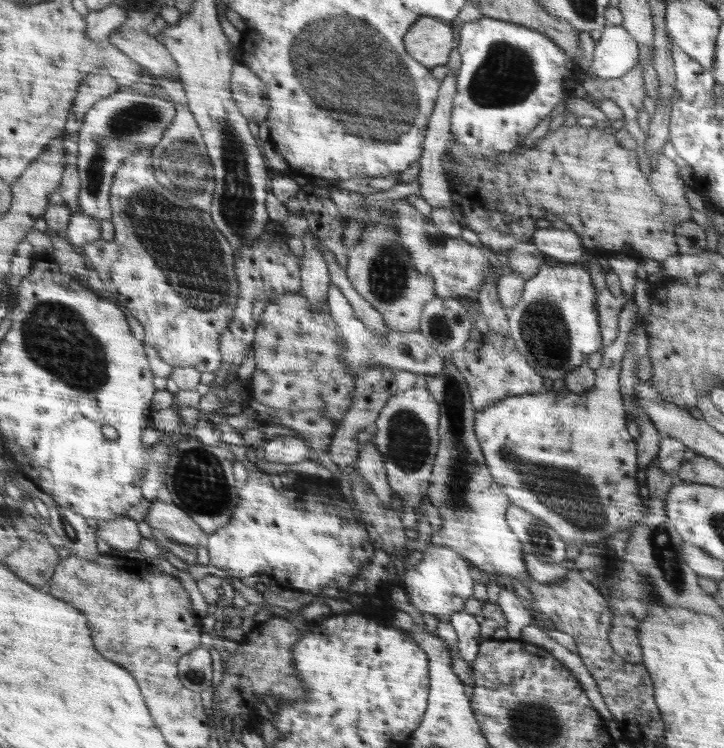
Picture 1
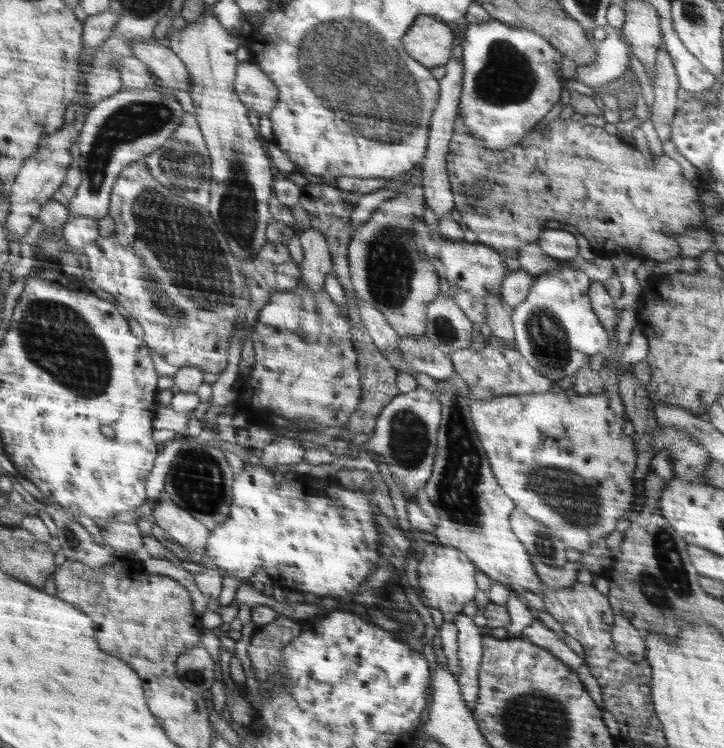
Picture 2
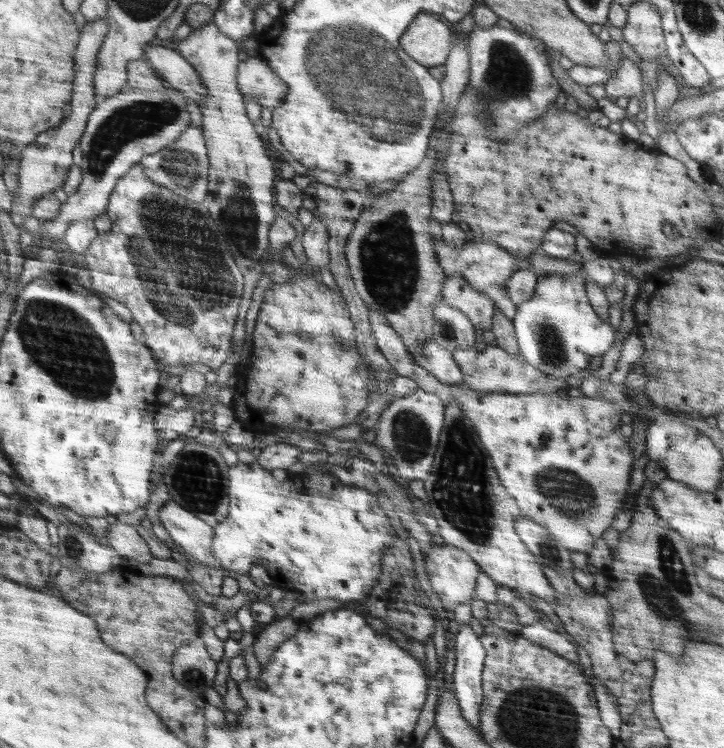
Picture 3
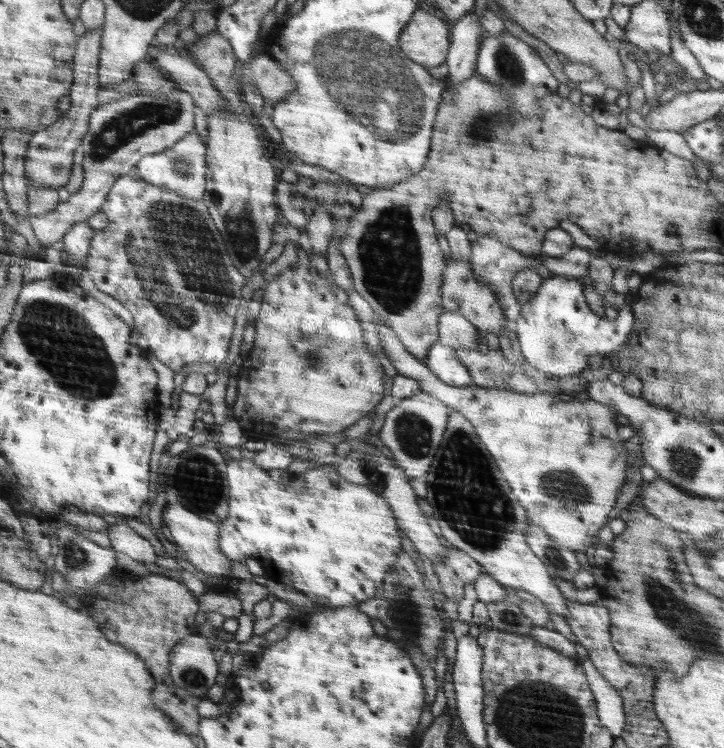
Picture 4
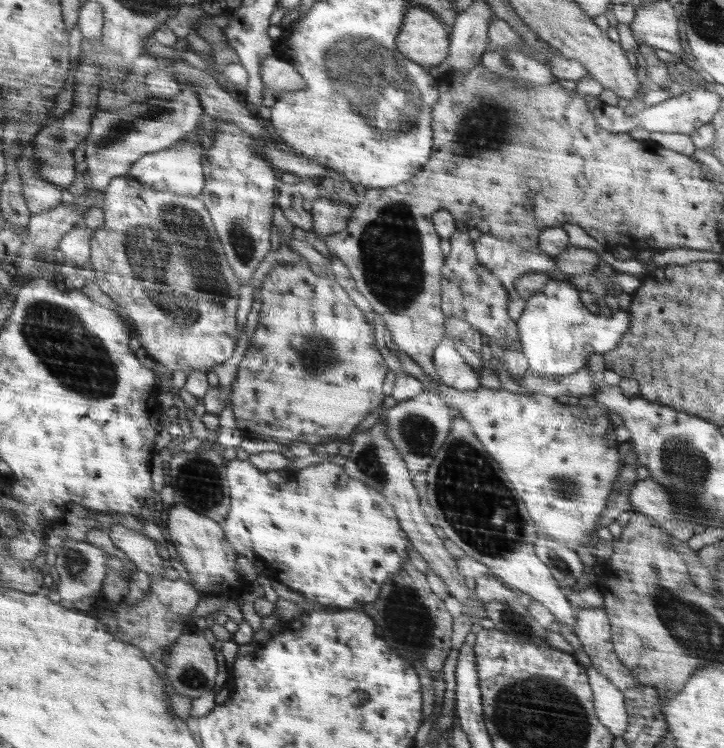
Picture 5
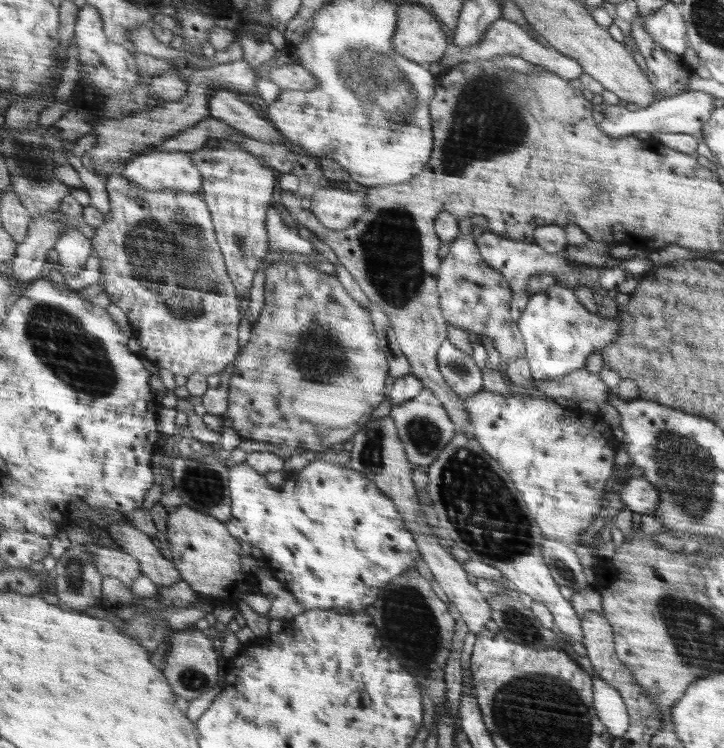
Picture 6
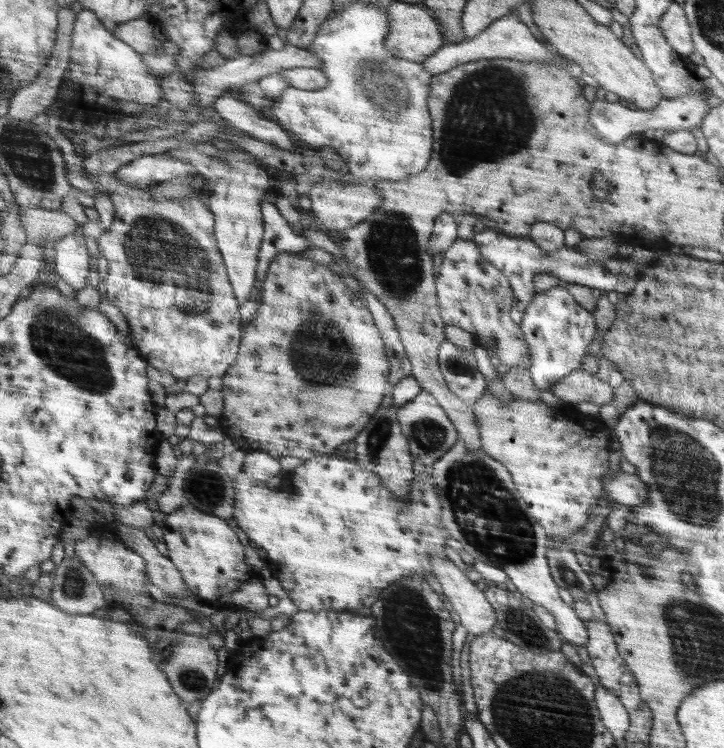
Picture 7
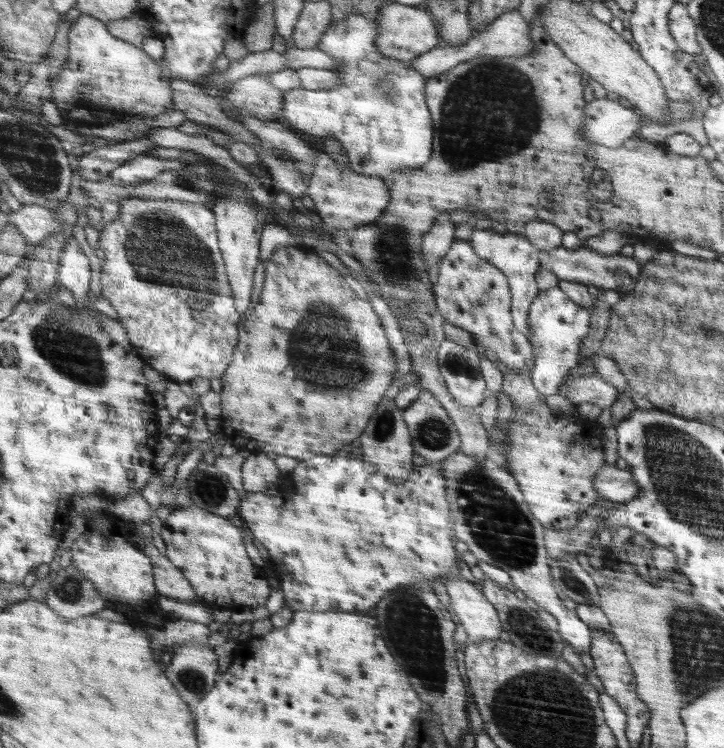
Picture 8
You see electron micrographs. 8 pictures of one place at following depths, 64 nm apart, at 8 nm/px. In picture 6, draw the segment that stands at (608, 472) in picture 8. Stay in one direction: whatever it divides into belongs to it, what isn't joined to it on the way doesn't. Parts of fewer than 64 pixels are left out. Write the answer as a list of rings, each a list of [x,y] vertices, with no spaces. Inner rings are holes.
[[[643,477],[630,478],[626,483],[618,483],[614,489],[618,490],[622,503],[634,513],[651,516],[658,502],[656,488]]]

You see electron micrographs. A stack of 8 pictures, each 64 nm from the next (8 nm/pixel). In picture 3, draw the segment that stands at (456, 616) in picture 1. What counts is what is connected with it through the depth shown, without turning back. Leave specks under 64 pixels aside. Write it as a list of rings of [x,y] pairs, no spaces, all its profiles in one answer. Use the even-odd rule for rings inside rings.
[[[460,624],[456,642],[456,663],[453,684],[456,698],[466,722],[480,732],[480,708],[483,704],[483,664],[486,650],[470,624]]]

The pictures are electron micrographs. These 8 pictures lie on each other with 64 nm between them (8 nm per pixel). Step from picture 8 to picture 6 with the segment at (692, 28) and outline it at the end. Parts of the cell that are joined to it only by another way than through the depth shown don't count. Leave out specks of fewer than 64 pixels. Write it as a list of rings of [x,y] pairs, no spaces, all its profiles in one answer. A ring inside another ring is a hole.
[[[666,3],[659,11],[644,20],[645,29],[655,42],[679,56],[686,52],[687,24],[682,10],[674,3]]]

